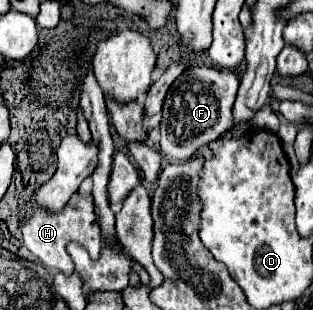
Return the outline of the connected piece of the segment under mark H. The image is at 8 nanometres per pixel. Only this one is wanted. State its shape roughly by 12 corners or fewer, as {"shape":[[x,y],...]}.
{"shape":[[92,195],[60,211],[38,207],[22,225],[26,249],[50,271],[74,271],[66,245],[98,259]]}

